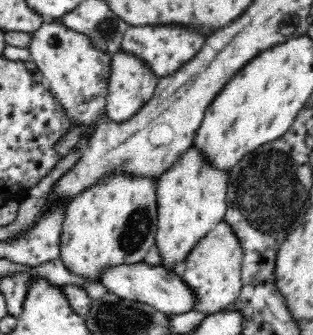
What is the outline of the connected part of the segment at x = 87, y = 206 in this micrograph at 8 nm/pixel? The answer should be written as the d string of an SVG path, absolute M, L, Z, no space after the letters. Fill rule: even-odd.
M115 168L72 196L63 222L59 256L71 273L96 282L97 272L103 267L143 261L157 238L157 180Z

